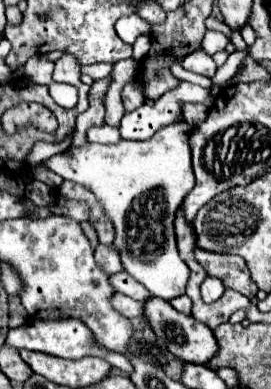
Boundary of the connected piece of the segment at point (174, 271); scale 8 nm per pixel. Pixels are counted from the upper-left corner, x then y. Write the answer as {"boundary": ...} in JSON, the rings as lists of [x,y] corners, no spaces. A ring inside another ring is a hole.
{"boundary":[[[176,121],[158,129],[148,141],[120,141],[116,145],[94,145],[54,155],[46,161],[48,169],[58,173],[62,179],[84,185],[94,193],[98,203],[104,207],[106,217],[114,225],[116,239],[114,247],[120,253],[122,267],[138,283],[142,283],[154,297],[174,299],[186,293],[186,283],[190,277],[188,265],[178,255],[174,219],[182,205],[182,199],[194,187],[194,173],[190,161],[190,131],[186,121]],[[162,189],[164,215],[162,221],[154,221],[150,215],[138,215],[134,205],[140,197],[148,197],[150,191]]]}

